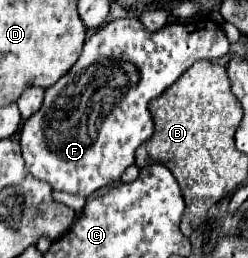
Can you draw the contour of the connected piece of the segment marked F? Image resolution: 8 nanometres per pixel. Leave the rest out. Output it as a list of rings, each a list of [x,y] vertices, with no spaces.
[[[116,19],[106,23],[86,39],[78,63],[56,85],[46,89],[44,105],[24,121],[20,145],[26,169],[38,181],[50,183],[52,189],[80,197],[88,197],[94,191],[118,181],[124,169],[134,163],[136,149],[154,133],[154,119],[148,107],[150,101],[174,85],[176,79],[196,61],[216,61],[228,53],[230,41],[226,39],[220,23],[210,19],[172,23],[156,33],[146,31],[138,19]]]

